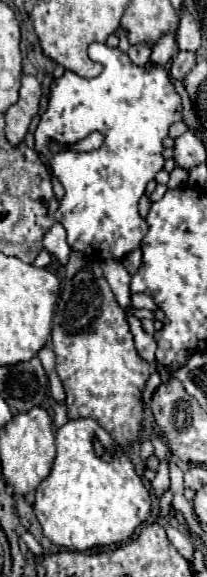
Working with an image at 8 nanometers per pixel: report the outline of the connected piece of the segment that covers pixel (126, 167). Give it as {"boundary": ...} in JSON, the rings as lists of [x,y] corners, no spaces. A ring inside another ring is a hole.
{"boundary":[[[93,43],[89,47],[89,57],[103,65],[101,75],[85,79],[73,71],[65,71],[61,79],[53,81],[49,107],[41,115],[35,131],[35,149],[37,153],[47,157],[51,173],[61,181],[65,189],[65,197],[59,205],[59,211],[55,213],[55,219],[65,227],[67,243],[71,245],[71,249],[81,251],[87,261],[101,263],[107,259],[123,259],[129,251],[139,247],[147,231],[147,223],[139,217],[137,203],[143,197],[147,183],[155,179],[155,175],[165,165],[163,141],[169,135],[169,127],[177,121],[183,121],[183,107],[181,97],[173,87],[173,79],[163,65],[147,63],[145,67],[139,67],[119,47],[107,47],[105,43]],[[93,131],[105,135],[105,141],[99,149],[77,153],[75,157],[51,157],[51,151],[47,149],[47,143],[51,139],[59,143],[73,143]]]}

